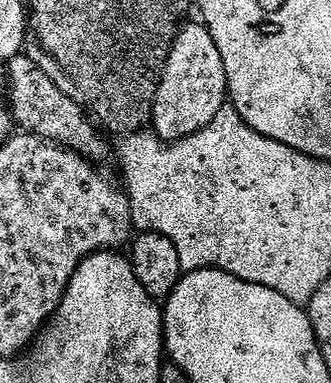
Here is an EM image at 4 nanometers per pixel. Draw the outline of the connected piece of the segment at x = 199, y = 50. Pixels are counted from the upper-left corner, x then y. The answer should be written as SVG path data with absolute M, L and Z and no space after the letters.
M186 22L178 31L173 48L169 51L166 68L161 73L161 84L158 87L161 102L151 116L151 127L158 139L186 139L199 128L215 121L215 113L219 113L219 109L227 103L229 86L223 57L219 57L219 49L204 22L196 22Z

